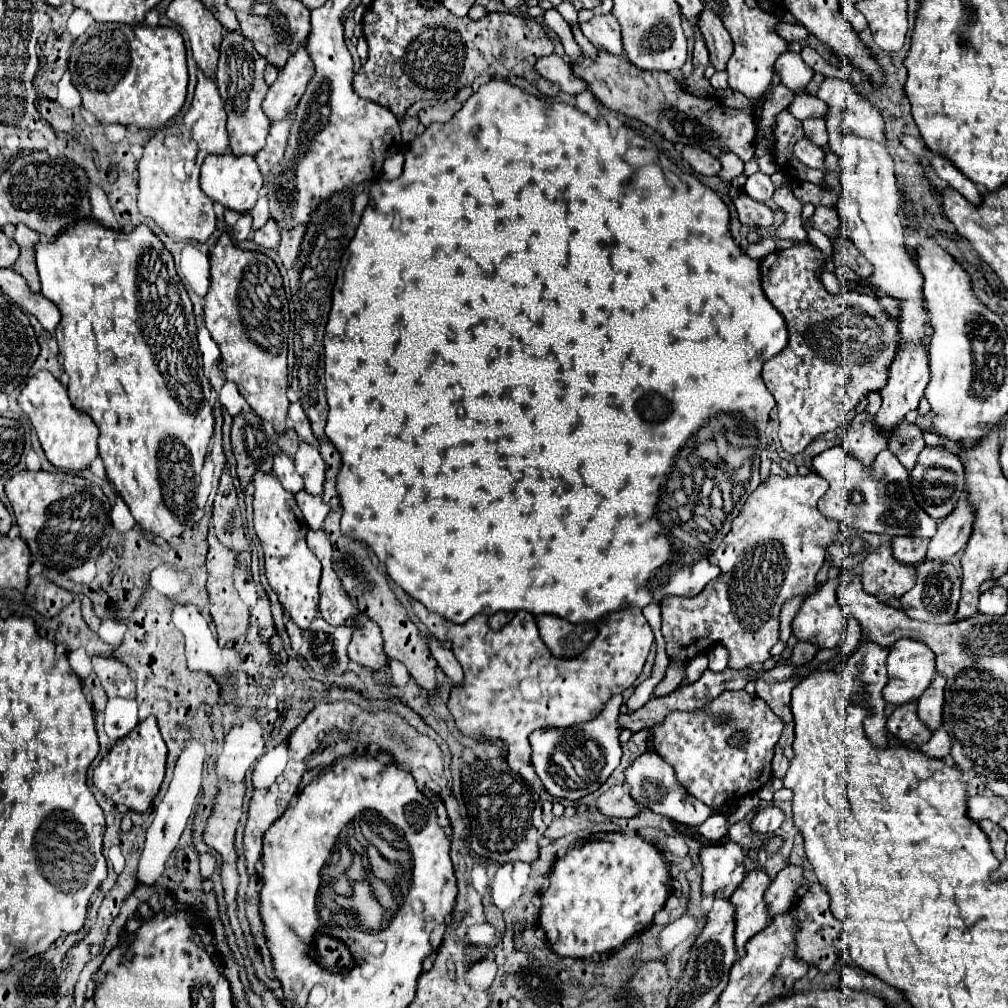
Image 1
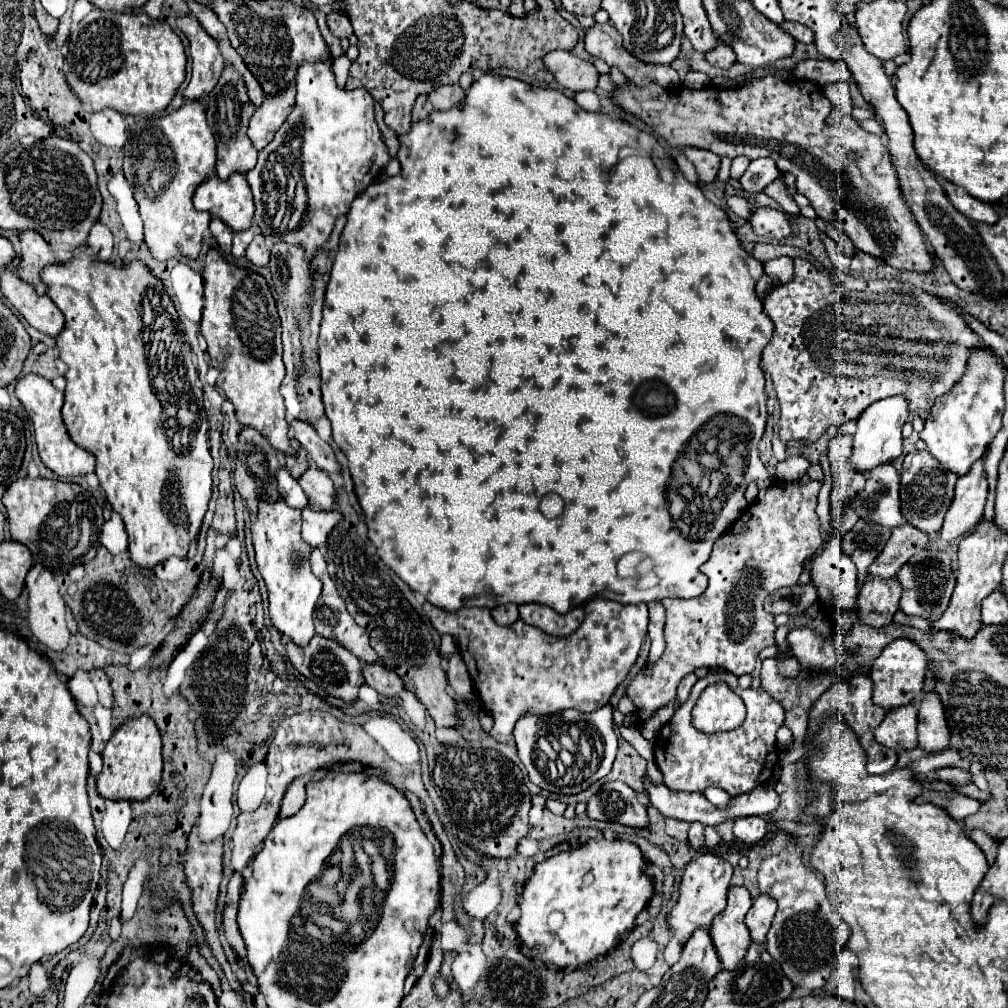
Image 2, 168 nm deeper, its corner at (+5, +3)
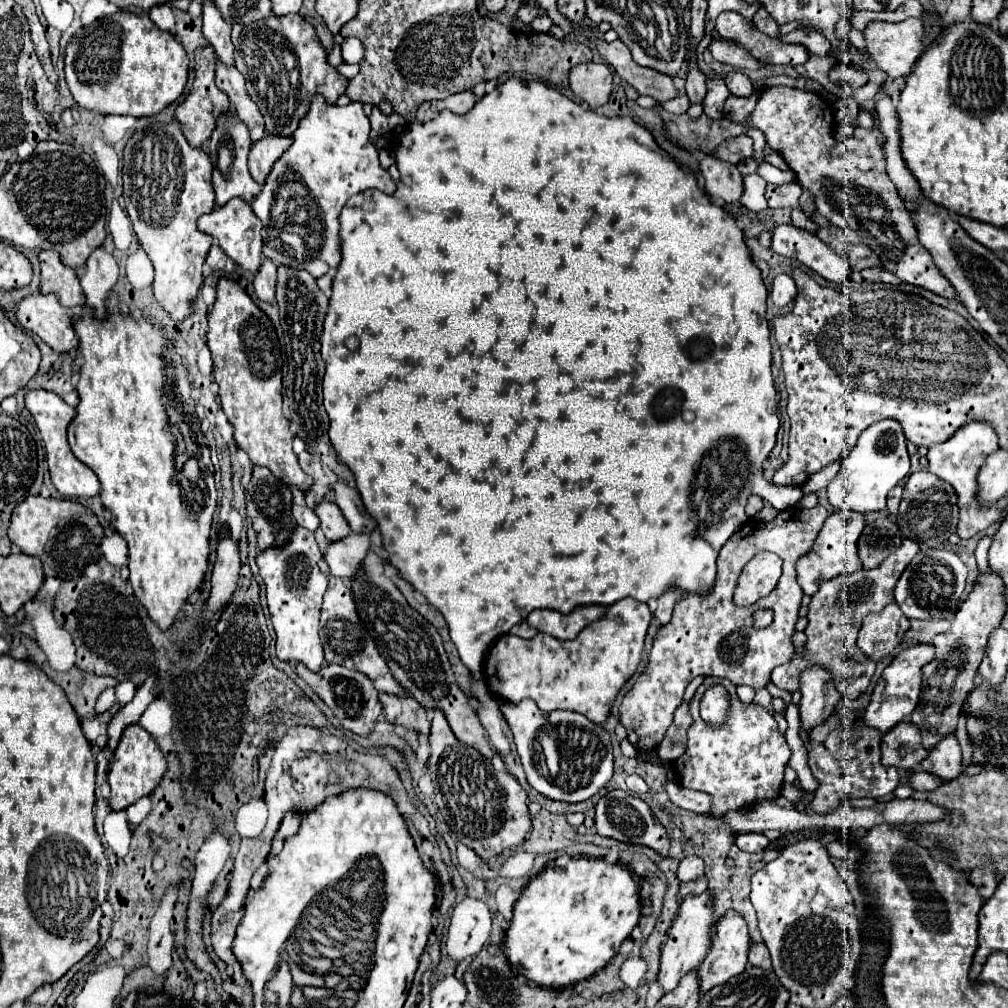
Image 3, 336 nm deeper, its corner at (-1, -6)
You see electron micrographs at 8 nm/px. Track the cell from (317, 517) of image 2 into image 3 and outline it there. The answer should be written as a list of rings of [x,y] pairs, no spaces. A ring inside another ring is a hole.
[[[350,532],[342,540],[328,542],[324,550],[324,560],[330,568],[330,574],[336,574],[338,578],[350,578],[354,570],[358,570],[358,562],[366,556],[370,544],[366,532]]]

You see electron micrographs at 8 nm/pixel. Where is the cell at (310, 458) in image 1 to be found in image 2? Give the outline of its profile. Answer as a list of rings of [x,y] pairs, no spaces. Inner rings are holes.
[[[310,467],[300,479],[300,487],[308,495],[308,503],[314,511],[328,511],[336,505],[336,487],[328,473]]]

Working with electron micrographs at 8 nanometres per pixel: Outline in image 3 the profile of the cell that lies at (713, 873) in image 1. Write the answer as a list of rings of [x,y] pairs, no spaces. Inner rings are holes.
[[[704,890],[702,894],[688,894],[678,908],[676,920],[672,922],[672,926],[666,934],[666,942],[664,942],[662,954],[660,954],[658,980],[664,986],[664,992],[674,990],[674,986],[680,982],[680,978],[686,972],[696,970],[702,964],[702,960],[706,958],[706,954],[710,950],[710,942],[712,942],[714,932],[716,932],[714,896],[710,894],[710,890]]]

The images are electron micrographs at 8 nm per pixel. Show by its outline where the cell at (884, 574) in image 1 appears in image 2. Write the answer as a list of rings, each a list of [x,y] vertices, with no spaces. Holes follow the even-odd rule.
[[[868,577],[858,595],[858,617],[862,619],[862,623],[878,629],[890,625],[894,613],[898,611],[900,593],[902,589],[896,579],[882,581]]]

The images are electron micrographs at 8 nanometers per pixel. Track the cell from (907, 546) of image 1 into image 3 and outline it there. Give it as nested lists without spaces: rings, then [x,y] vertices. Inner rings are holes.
[[[910,538],[902,542],[902,546],[892,552],[878,568],[872,570],[860,570],[854,574],[844,574],[842,578],[834,578],[830,582],[822,582],[820,590],[812,596],[812,602],[808,606],[808,626],[804,630],[806,644],[802,652],[794,652],[792,660],[772,670],[772,682],[788,692],[798,690],[798,672],[806,662],[822,662],[826,666],[842,694],[844,700],[858,698],[870,684],[870,678],[874,674],[876,664],[862,654],[862,650],[856,646],[856,636],[860,632],[862,620],[870,612],[882,610],[886,604],[894,600],[894,586],[898,578],[902,576],[902,570],[910,564],[910,560],[918,554],[918,544]],[[852,682],[852,688],[848,684]]]

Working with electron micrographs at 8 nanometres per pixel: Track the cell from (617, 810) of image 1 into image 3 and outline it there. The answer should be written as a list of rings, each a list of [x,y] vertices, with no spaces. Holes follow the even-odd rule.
[[[610,790],[606,796],[600,798],[600,802],[596,804],[594,822],[596,822],[596,830],[598,830],[600,836],[608,836],[608,838],[614,838],[614,840],[620,840],[620,842],[630,842],[630,844],[650,846],[650,848],[658,850],[662,856],[668,854],[670,842],[668,842],[668,836],[666,836],[666,828],[652,814],[650,806],[644,800],[630,796],[624,790]]]

